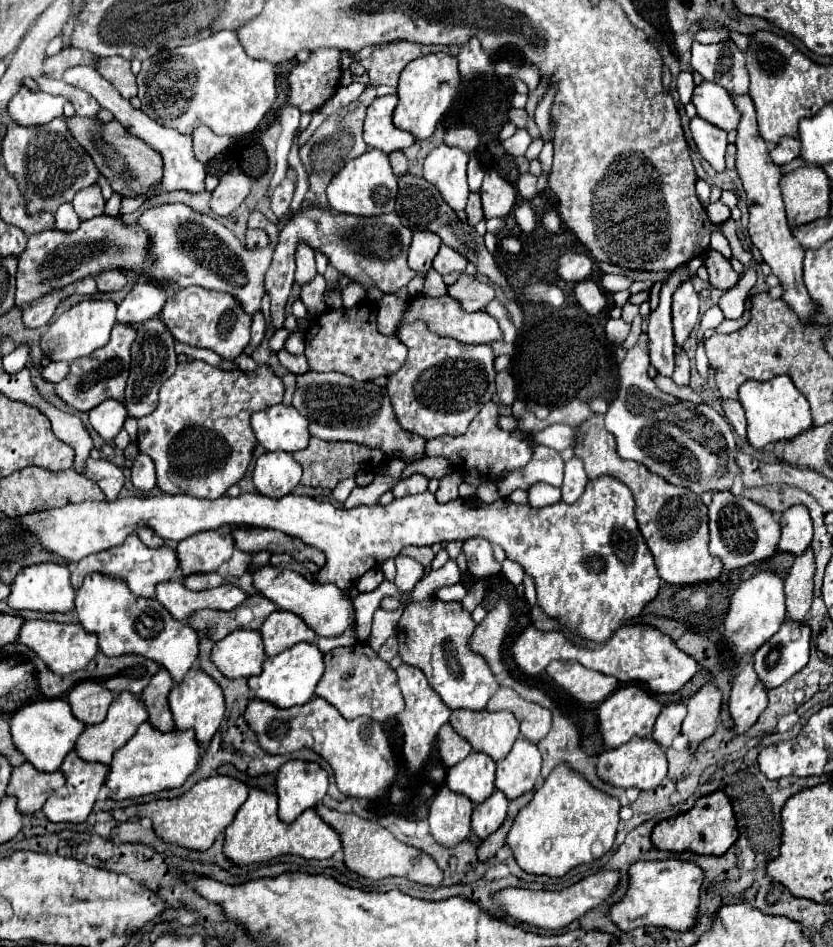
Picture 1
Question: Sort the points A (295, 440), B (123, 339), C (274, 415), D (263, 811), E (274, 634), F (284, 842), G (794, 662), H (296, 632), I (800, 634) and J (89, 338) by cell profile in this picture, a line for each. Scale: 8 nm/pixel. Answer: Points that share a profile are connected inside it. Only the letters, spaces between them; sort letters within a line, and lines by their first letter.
A C
B
D F
E H
G I
J

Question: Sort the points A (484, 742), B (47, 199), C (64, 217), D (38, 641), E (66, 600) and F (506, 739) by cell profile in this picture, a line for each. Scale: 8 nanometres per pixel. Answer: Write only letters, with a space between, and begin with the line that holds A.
A F
B
C
D
E

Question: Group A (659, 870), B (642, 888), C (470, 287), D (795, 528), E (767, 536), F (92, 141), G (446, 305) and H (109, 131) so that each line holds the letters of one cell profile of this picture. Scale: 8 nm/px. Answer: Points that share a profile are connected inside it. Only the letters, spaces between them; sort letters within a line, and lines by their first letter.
A B
C
D
E
F H
G

